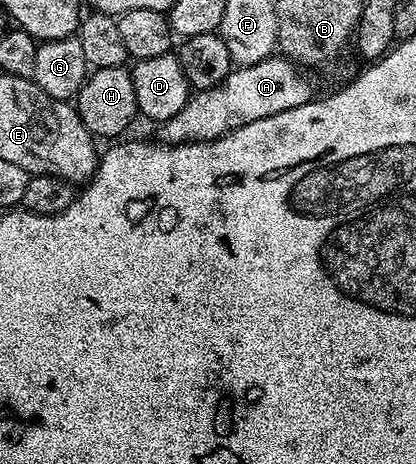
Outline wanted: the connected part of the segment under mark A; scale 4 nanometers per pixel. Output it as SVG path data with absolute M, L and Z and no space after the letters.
M270 57L255 65L234 66L219 85L211 89L193 91L187 105L160 124L160 142L166 145L175 143L204 143L206 139L218 139L251 121L283 113L292 107L313 102L313 83L298 64L288 57Z

